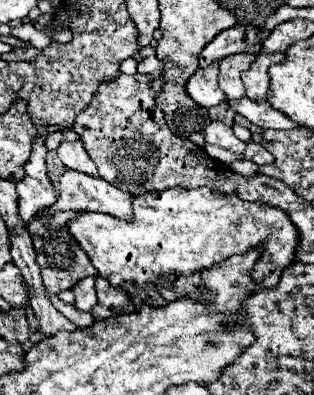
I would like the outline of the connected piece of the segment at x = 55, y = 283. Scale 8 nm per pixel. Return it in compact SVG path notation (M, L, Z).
M60 212L60 216L54 216L50 220L50 224L40 224L40 220L34 218L34 224L30 224L30 228L28 228L28 232L32 234L32 240L34 240L36 254L38 254L36 260L38 260L40 272L42 272L44 286L52 294L72 290L82 278L98 274L96 268L90 264L88 256L82 252L82 248L78 248L78 244L74 244L74 238L70 236L70 232L66 232L66 222L72 220L72 216L76 216L76 212Z

